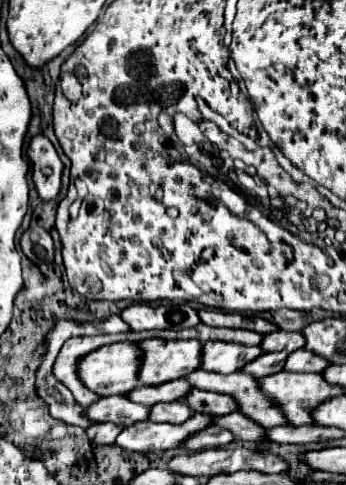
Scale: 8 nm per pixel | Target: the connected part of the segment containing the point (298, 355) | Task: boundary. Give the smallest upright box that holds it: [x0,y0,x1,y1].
[284,348,330,372]

